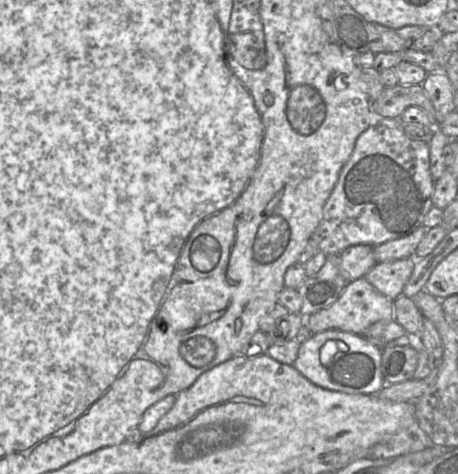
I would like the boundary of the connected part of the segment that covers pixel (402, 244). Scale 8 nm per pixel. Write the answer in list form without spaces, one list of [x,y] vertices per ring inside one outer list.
[[[421,225],[406,237],[390,240],[375,246],[373,253],[376,262],[381,263],[397,259],[413,258],[426,232],[427,228]]]

